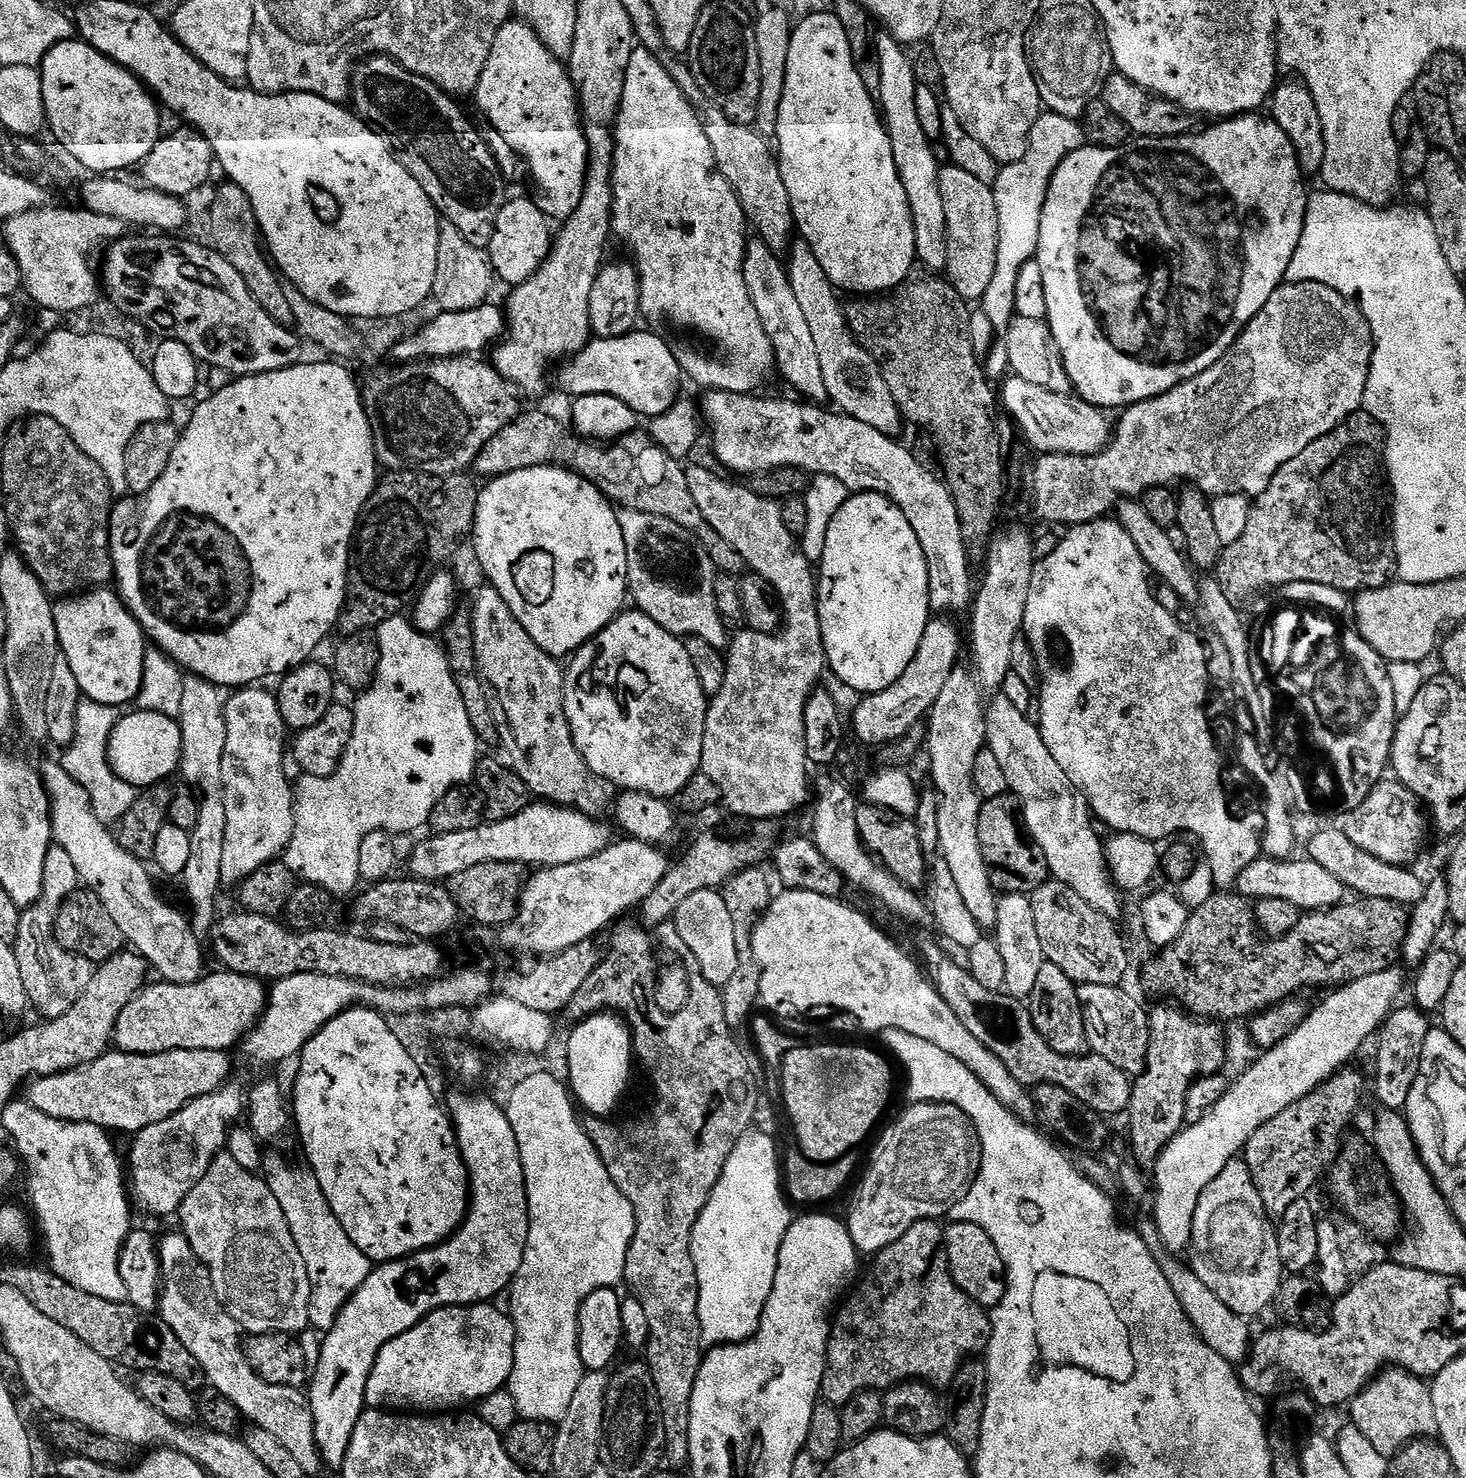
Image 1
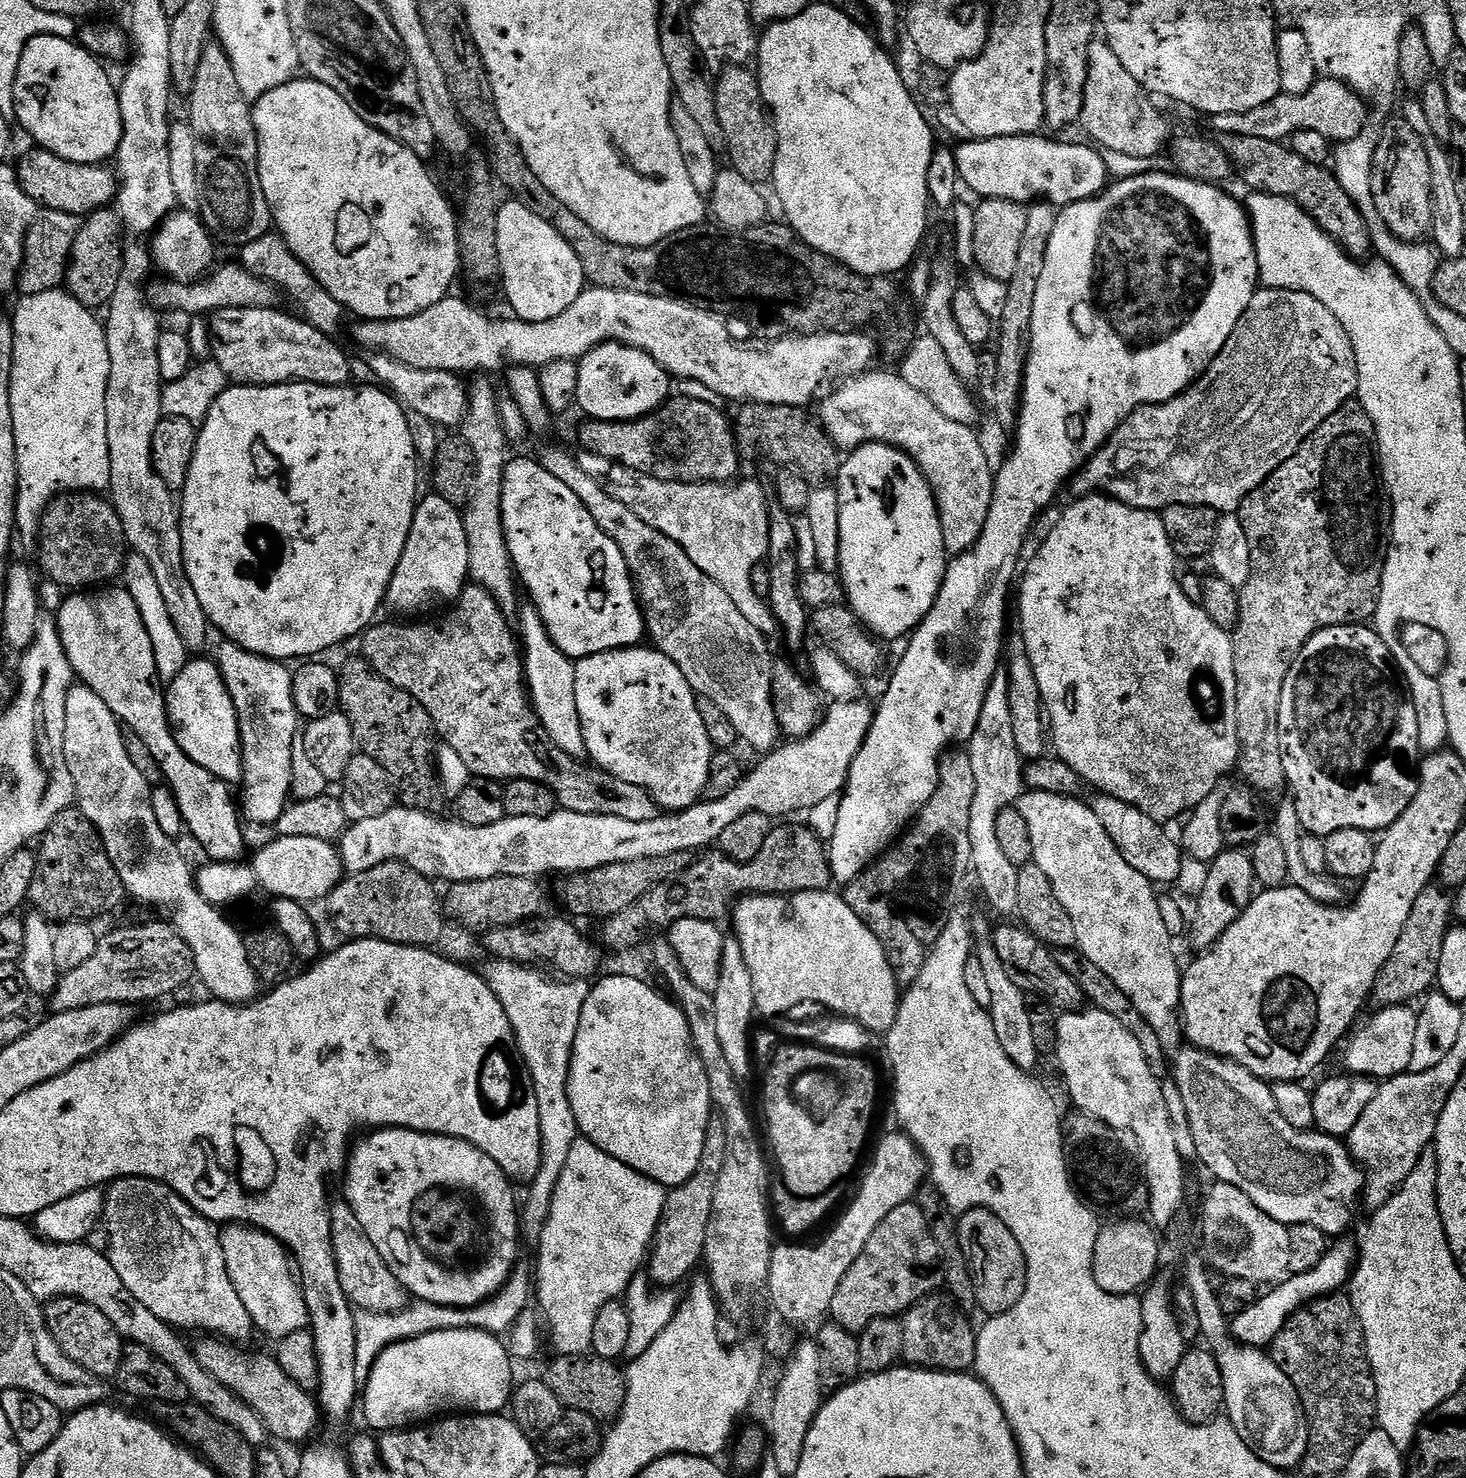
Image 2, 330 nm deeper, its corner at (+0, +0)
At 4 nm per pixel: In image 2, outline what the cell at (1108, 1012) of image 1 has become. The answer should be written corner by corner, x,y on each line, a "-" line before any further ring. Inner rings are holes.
1012,922
1001,923
1004,925
997,932
995,929
991,933
990,942
995,946
998,958
1002,958
1002,966
1006,966
1010,978
1014,978
1016,985
1025,994
1043,998
1053,1009
1079,1009
1085,1003
1082,990
1078,986
1078,982
1074,982
1074,978
1070,978
1070,974
1066,974
1062,970
1062,966
1058,966
1053,949
1049,948
1047,944
1043,944
1027,928
1008,923

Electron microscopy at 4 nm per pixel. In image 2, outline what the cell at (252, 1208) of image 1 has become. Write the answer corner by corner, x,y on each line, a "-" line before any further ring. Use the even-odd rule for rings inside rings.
230,1224
221,1227
219,1233
230,1282
234,1282
234,1290
238,1290
238,1298
242,1298
242,1306
246,1306
253,1325
273,1338
308,1328
310,1317
304,1290
300,1287
288,1249
270,1234
246,1224

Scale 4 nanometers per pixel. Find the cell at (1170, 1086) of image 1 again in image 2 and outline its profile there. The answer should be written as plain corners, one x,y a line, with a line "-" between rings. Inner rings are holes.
1226,848
1208,865
1205,889
1197,896
1196,908
1190,914
1186,937
1196,952
1205,952
1215,947
1221,935
1241,917
1252,901
1256,886
1251,855
1243,849

